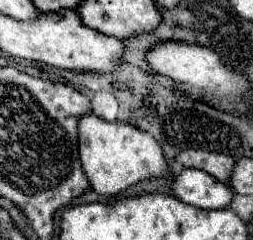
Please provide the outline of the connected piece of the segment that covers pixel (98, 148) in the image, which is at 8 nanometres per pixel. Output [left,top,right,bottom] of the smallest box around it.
[77,115,167,195]

